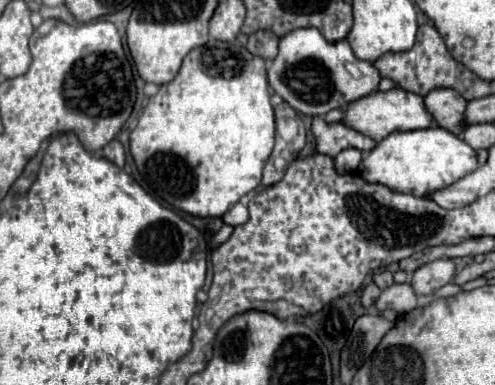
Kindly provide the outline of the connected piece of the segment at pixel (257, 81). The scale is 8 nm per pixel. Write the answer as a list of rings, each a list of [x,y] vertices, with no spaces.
[[[209,40],[205,46],[193,48],[183,58],[183,66],[175,80],[159,86],[159,92],[149,98],[131,132],[131,156],[157,198],[191,216],[217,218],[239,202],[241,196],[253,192],[261,184],[261,172],[273,150],[273,138],[275,118],[269,102],[265,60],[253,56],[239,42]]]

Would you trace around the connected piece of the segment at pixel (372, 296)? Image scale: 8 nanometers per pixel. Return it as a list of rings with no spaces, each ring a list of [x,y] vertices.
[[[367,284],[365,286],[365,290],[363,290],[363,294],[361,294],[361,302],[363,302],[363,306],[367,308],[367,306],[371,306],[377,298],[379,298],[379,294],[381,294],[381,290],[377,288],[377,284]]]

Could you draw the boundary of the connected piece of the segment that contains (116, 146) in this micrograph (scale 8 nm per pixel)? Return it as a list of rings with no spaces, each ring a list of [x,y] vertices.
[[[119,140],[109,142],[109,144],[103,148],[103,156],[105,156],[109,162],[117,164],[119,168],[123,168],[123,164],[125,164],[125,150],[123,150],[123,146],[121,146]]]

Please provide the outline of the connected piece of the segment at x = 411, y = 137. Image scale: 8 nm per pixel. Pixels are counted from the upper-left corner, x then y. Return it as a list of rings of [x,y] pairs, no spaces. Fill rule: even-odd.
[[[431,126],[411,132],[393,132],[383,138],[371,152],[365,154],[359,168],[359,176],[363,180],[369,180],[371,184],[385,184],[395,192],[425,196],[455,184],[477,168],[477,150],[473,150],[453,132],[439,126]]]

